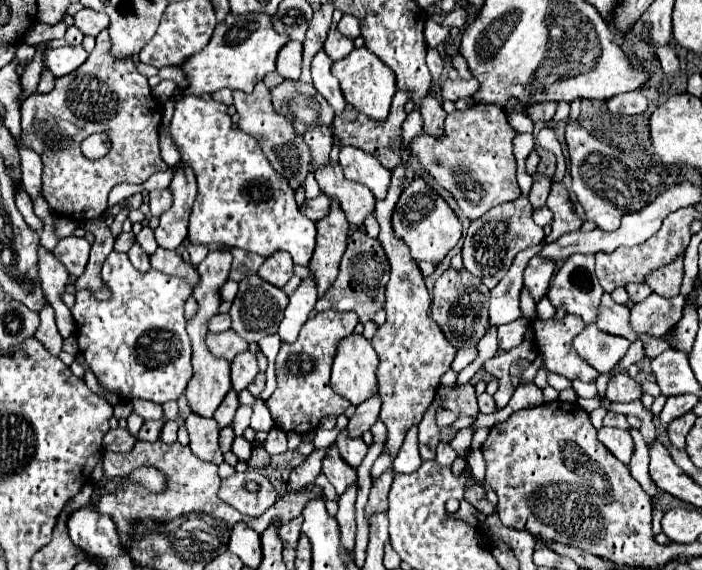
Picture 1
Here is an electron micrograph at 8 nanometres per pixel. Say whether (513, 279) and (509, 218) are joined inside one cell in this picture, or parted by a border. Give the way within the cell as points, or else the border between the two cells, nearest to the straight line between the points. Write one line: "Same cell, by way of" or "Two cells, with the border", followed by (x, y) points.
Two cells, with the border (491, 290), (508, 274), (512, 261), (514, 261), (520, 251), (545, 241)

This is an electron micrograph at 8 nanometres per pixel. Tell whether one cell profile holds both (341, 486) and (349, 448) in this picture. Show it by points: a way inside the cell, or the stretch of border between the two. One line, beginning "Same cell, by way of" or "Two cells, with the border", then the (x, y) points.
Two cells, with the border (334, 445), (337, 446), (340, 457), (344, 460), (344, 463), (352, 467), (352, 469), (356, 470)

